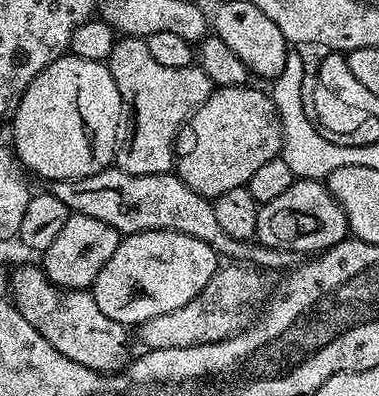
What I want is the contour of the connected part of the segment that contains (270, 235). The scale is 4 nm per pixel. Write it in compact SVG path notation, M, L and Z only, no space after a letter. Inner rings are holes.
M296 179L293 180L290 187L286 187L286 191L282 191L282 195L278 195L278 199L270 199L270 203L259 206L257 211L257 229L255 240L257 242L261 241L268 249L281 249L284 253L308 253L304 255L319 255L324 252L325 249L334 247L342 240L345 240L349 236L350 230L348 228L348 216L342 211L342 207L334 199L334 195L328 189L327 184L320 179Z

